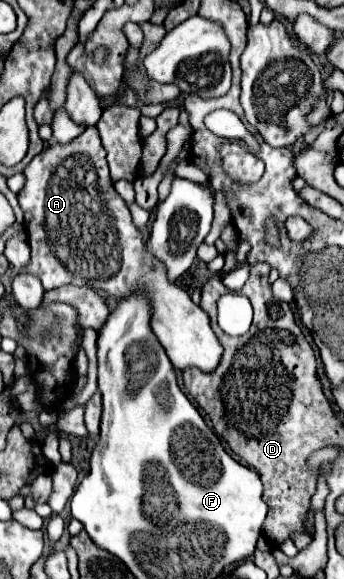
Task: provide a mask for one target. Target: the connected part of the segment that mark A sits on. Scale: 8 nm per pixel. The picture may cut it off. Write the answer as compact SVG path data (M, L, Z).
M88 127L80 137L76 137L66 145L60 143L50 145L30 161L30 165L24 171L24 177L26 177L26 185L18 193L18 199L24 211L24 225L26 225L32 257L22 271L36 275L46 291L62 285L88 283L90 287L98 287L108 295L122 299L122 295L128 295L134 289L144 289L154 309L152 331L156 333L158 341L166 349L170 363L180 371L184 371L186 367L198 367L204 373L212 373L218 367L224 349L210 327L210 319L196 303L192 303L190 295L184 289L168 281L166 269L160 263L156 263L152 255L144 251L142 233L134 227L124 199L112 187L108 175L106 151L100 143L98 131L94 127Z

